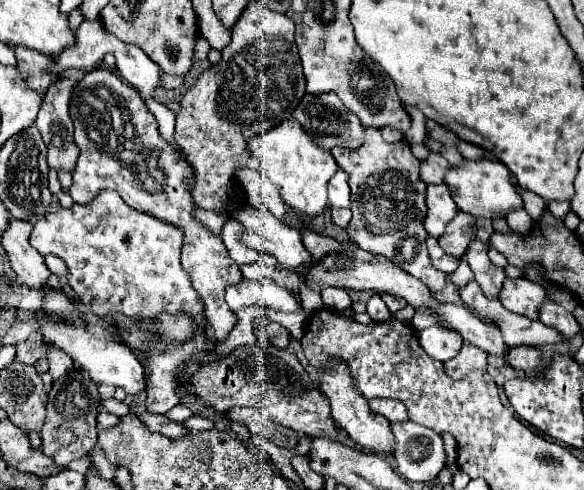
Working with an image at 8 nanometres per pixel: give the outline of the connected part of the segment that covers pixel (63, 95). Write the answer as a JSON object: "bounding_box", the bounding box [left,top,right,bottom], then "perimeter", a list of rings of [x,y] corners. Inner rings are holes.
{"bounding_box":[35,78,79,172],"perimeter":[[[61,78],[61,82],[45,94],[43,106],[35,120],[35,126],[39,128],[49,150],[47,162],[57,172],[73,172],[79,158],[79,148],[73,140],[73,122],[69,118],[69,94],[73,86],[73,80]]]}

